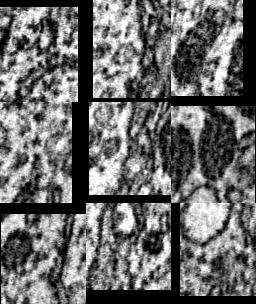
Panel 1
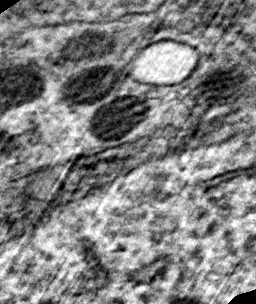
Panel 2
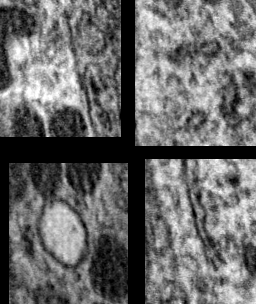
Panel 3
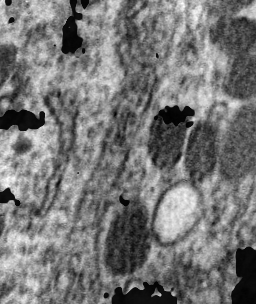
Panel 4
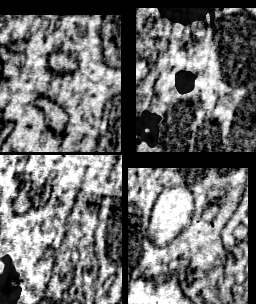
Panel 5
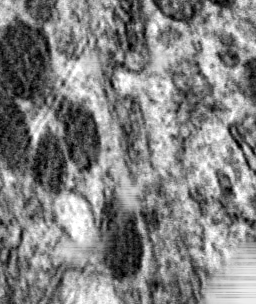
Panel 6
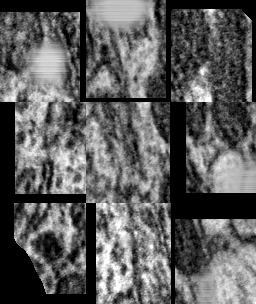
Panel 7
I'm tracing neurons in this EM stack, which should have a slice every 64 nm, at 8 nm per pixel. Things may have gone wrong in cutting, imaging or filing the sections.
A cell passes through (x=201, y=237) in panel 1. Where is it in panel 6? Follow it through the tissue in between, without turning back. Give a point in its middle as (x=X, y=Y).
(x=70, y=213)

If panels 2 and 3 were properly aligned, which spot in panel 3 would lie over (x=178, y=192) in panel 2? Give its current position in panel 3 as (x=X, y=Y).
(x=186, y=171)

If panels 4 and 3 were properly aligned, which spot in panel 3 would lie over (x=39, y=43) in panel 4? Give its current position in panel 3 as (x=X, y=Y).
(x=216, y=62)

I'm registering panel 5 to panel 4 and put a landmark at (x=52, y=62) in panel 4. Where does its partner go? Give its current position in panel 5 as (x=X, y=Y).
(x=41, y=70)

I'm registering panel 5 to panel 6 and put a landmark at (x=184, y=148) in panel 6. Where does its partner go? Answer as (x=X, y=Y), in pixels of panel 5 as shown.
(x=59, y=144)

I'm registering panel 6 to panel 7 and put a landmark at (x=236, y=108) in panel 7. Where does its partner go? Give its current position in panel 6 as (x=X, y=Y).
(x=39, y=161)

